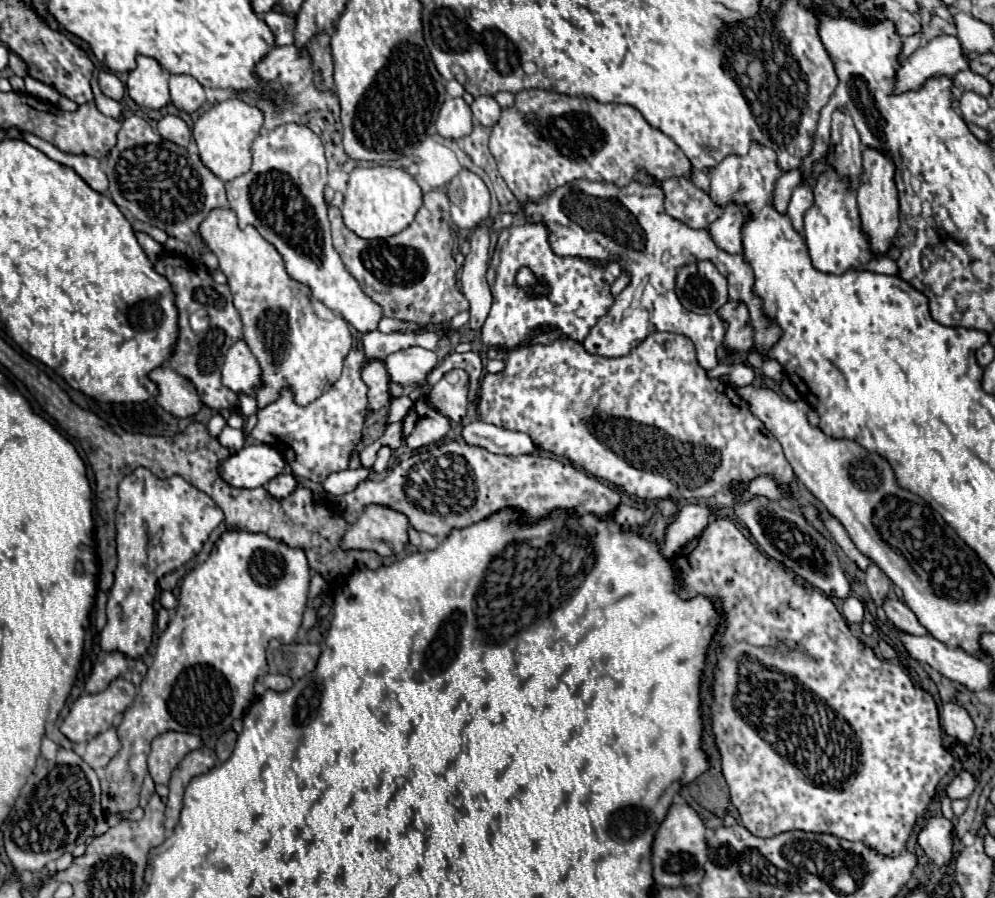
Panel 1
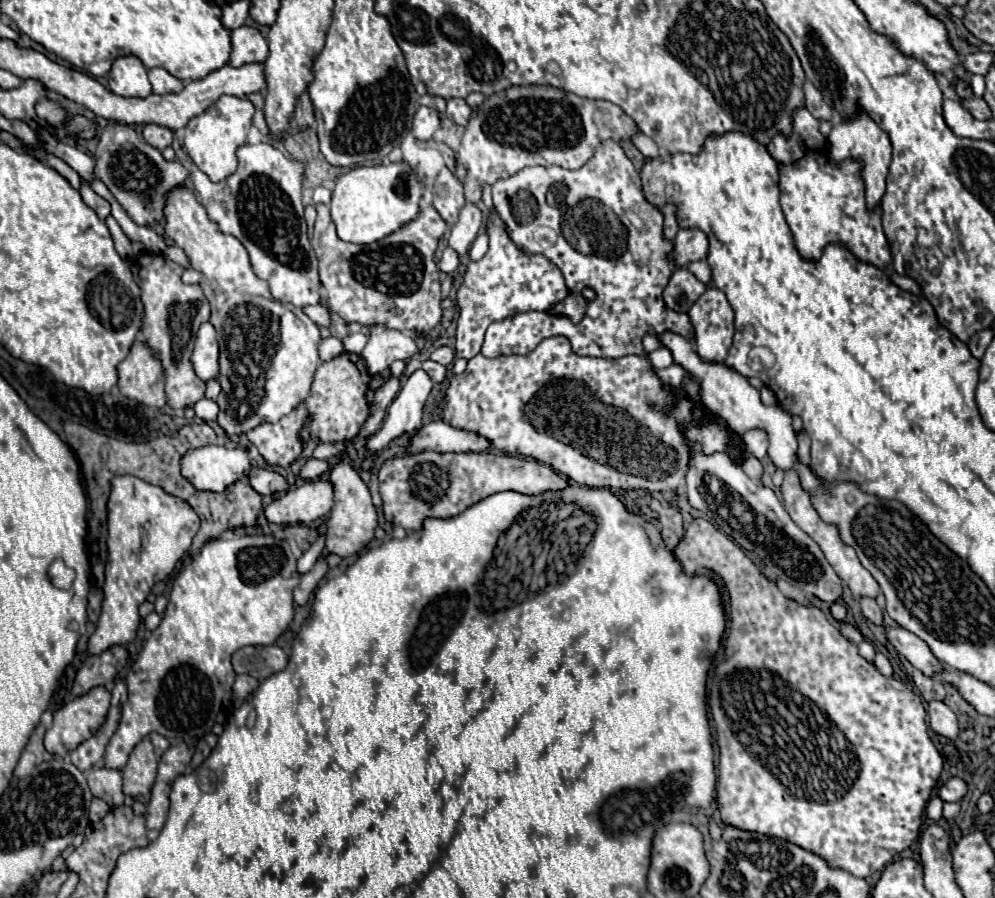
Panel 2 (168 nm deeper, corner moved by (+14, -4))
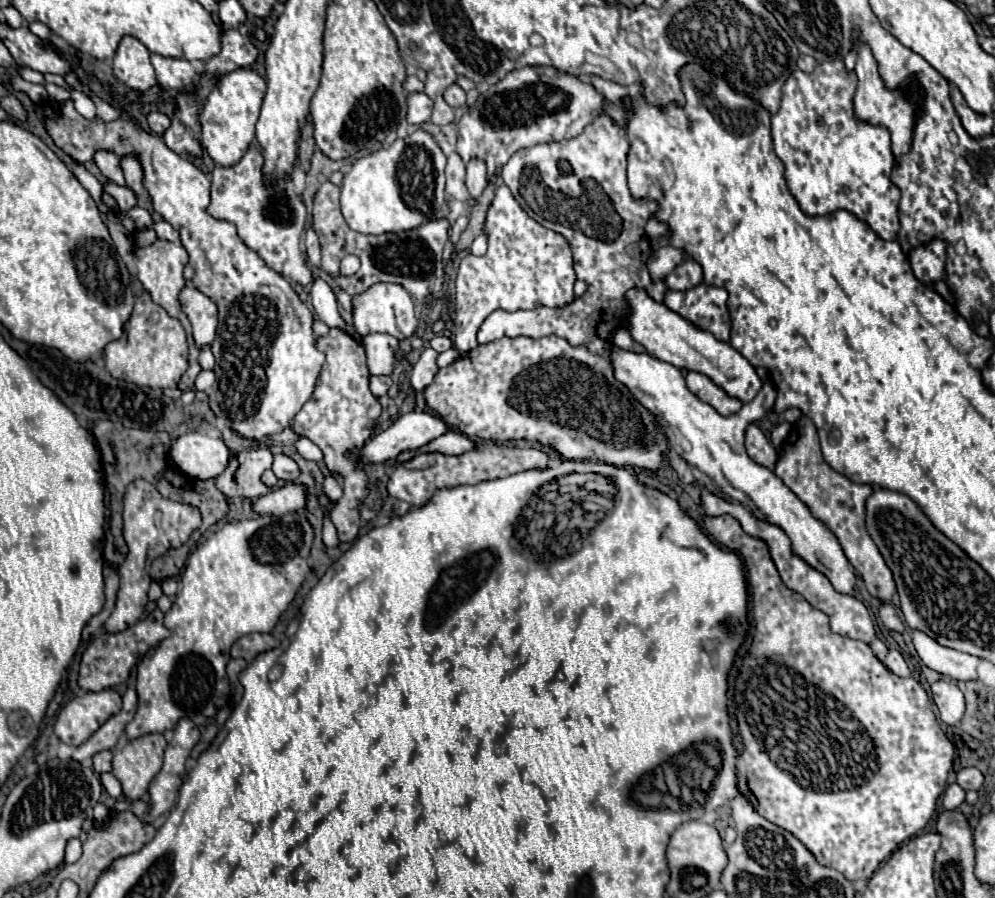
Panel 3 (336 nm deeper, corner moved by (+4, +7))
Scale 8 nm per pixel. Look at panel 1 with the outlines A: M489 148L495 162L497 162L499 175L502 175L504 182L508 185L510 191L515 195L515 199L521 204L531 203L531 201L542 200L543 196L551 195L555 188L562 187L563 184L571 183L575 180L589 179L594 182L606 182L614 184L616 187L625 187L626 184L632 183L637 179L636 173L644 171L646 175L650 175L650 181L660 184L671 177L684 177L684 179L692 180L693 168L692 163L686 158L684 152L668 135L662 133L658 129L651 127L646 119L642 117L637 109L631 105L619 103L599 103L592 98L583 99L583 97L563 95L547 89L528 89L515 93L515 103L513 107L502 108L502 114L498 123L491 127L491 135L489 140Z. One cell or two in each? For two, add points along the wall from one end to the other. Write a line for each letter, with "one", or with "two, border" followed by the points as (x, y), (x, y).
A: one

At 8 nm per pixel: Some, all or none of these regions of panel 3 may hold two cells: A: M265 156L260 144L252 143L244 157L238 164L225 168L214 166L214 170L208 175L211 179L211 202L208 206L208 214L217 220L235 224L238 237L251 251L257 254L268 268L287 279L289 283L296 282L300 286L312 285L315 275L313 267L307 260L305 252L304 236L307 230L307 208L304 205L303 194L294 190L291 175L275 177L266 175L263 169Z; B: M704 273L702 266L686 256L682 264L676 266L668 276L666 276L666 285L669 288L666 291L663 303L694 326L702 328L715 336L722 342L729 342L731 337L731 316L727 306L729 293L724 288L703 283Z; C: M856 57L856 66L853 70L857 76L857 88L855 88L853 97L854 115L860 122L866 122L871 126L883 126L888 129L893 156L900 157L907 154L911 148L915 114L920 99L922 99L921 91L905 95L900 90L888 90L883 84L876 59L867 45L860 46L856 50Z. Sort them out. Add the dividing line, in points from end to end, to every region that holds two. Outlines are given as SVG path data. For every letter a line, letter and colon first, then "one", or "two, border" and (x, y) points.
A: one
B: two, border (702, 283), (683, 291), (668, 289)
C: one

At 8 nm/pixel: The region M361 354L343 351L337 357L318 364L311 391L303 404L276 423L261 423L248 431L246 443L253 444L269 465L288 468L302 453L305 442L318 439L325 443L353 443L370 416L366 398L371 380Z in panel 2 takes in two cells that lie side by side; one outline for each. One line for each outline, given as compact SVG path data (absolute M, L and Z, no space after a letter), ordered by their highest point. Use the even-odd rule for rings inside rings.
M343 351L337 357L319 363L311 391L303 401L307 416L299 434L302 442L318 439L321 444L353 443L370 416L366 391L372 378L361 354Z
M304 404L276 423L261 423L248 431L246 443L253 444L269 465L288 468L302 453L305 442L299 437L306 419Z

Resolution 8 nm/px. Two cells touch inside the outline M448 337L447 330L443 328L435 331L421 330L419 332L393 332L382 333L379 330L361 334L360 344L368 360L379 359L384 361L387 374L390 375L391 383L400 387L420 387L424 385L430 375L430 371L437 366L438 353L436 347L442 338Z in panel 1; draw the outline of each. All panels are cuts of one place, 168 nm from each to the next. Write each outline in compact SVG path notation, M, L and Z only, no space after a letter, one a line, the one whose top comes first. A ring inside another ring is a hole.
M443 328L435 331L421 330L419 332L382 333L379 330L361 334L360 344L368 360L379 359L384 361L387 356L409 347L423 347L429 351L436 351L440 340L448 337Z
M409 347L392 353L384 360L391 383L400 387L420 387L424 385L430 371L437 366L437 351L423 347Z

